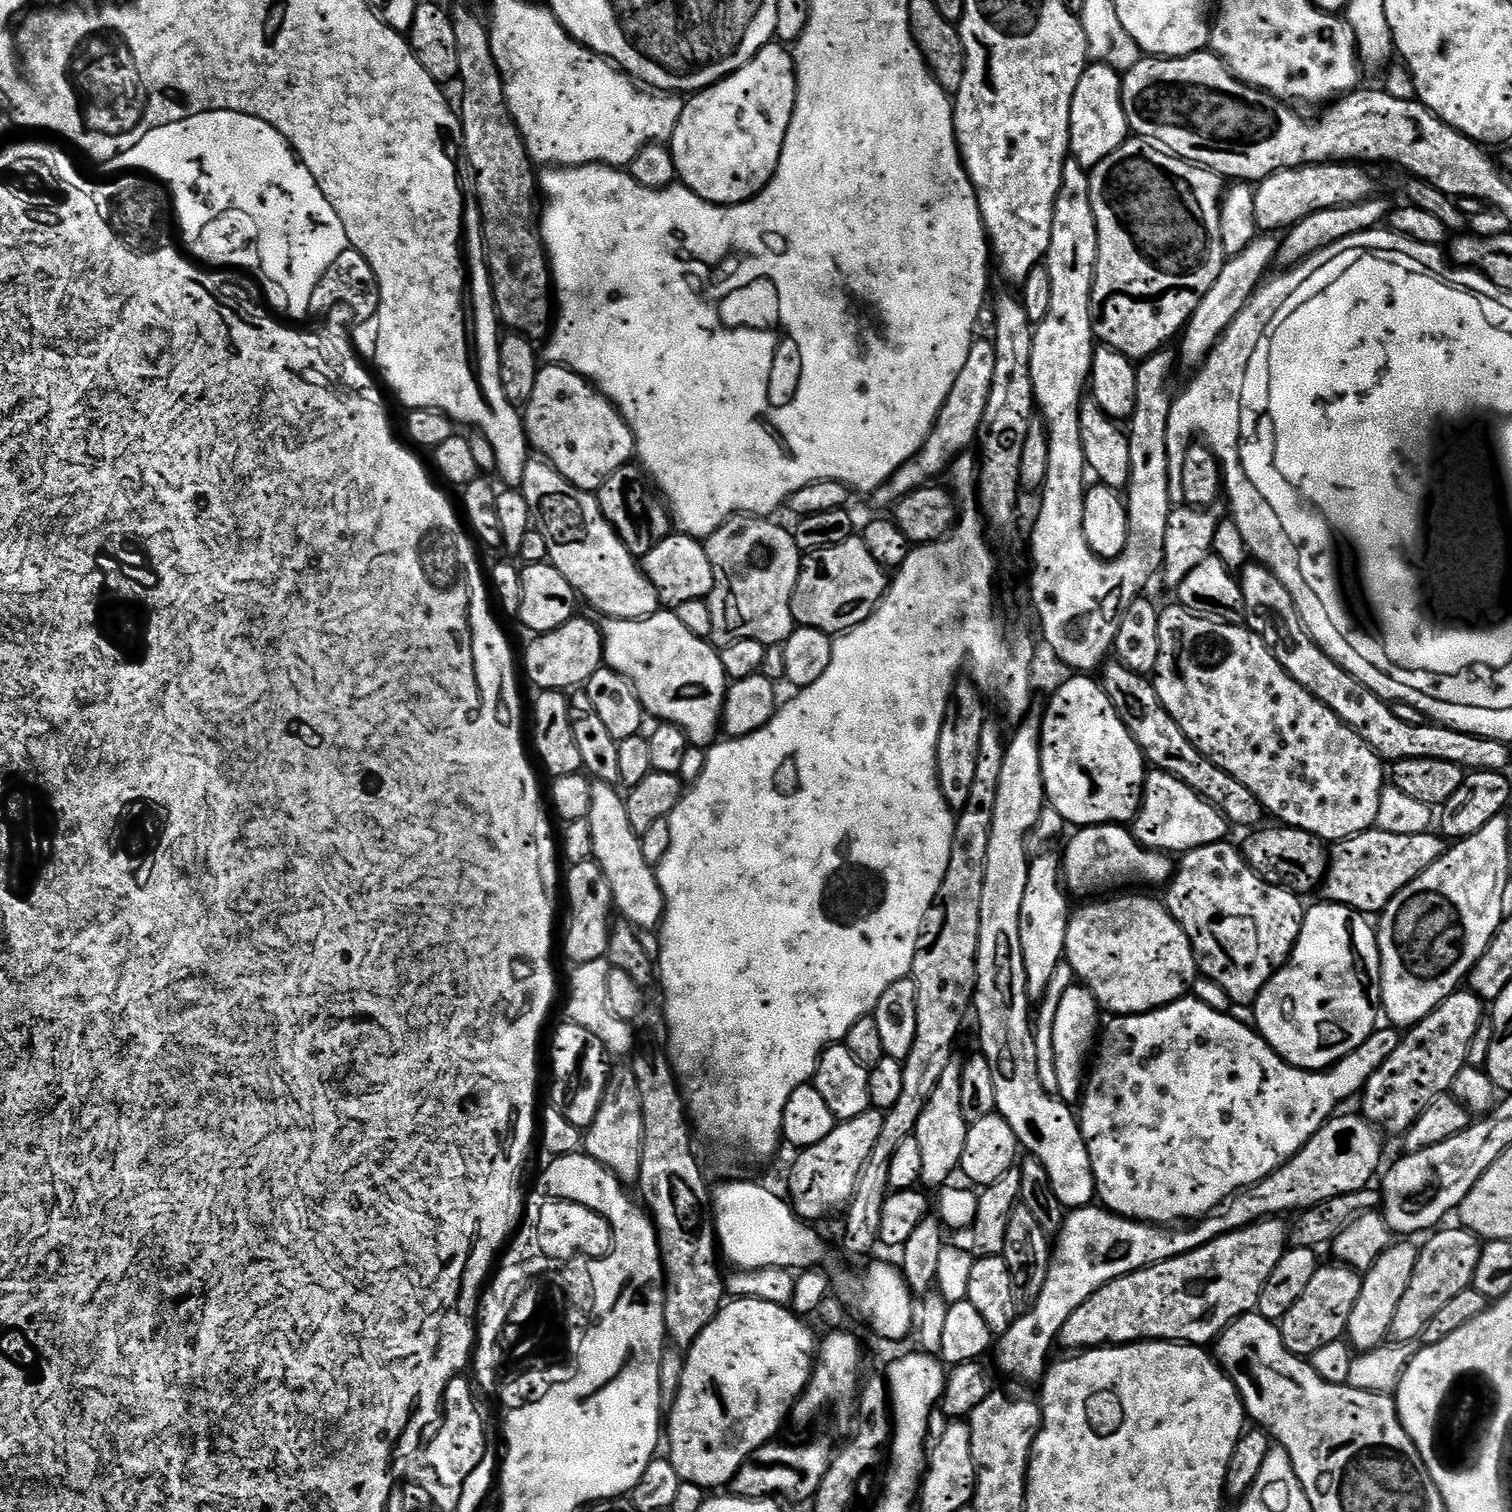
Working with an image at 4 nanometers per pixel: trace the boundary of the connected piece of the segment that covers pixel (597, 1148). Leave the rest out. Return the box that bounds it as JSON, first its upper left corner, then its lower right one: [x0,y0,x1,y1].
[582,1065,644,1186]

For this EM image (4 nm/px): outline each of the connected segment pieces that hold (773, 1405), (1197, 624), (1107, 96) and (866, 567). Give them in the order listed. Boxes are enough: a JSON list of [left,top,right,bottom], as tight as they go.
[[666,1296,818,1490],[1156,603,1386,842],[1070,63,1129,169],[792,534,889,634]]

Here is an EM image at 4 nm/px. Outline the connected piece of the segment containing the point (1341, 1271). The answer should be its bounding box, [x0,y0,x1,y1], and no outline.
[1279,1262,1362,1358]

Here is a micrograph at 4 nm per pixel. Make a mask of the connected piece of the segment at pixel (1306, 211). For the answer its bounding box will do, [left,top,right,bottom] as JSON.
[1254,162,1378,234]

